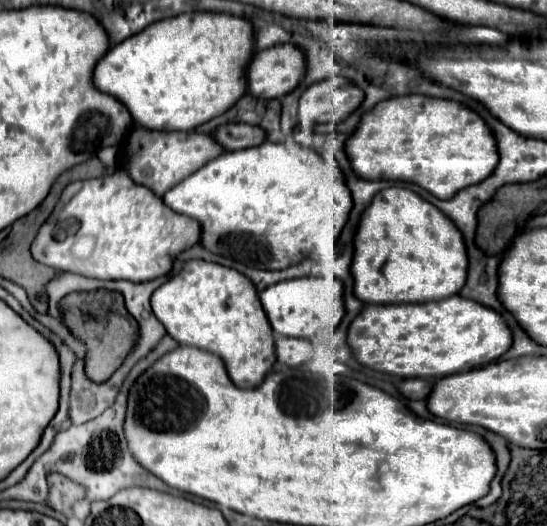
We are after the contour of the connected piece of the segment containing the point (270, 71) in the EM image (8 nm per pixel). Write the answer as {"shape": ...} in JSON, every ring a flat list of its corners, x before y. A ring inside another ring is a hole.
{"shape":[[281,43,257,51,247,71,247,93,259,99,281,99,303,81,305,69,305,53,295,43]]}

